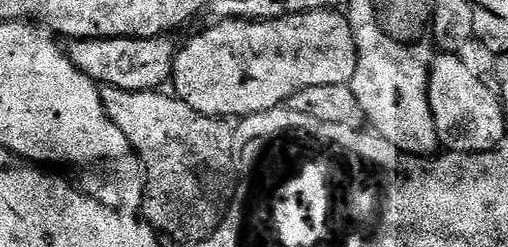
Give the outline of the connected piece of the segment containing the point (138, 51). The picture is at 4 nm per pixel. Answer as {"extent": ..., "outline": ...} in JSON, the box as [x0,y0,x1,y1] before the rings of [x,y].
{"extent":[65,37,176,90],"outline":[[[170,37],[162,38],[77,38],[66,47],[65,53],[78,70],[85,72],[85,76],[92,78],[99,86],[112,86],[113,88],[125,88],[126,90],[159,90],[162,82],[166,83],[171,76],[171,69],[175,63],[176,43],[171,43]]]}

